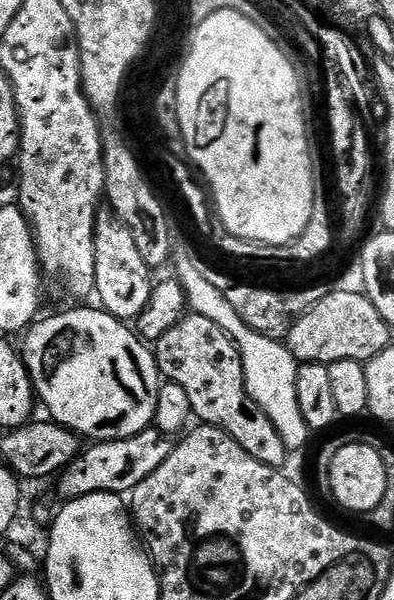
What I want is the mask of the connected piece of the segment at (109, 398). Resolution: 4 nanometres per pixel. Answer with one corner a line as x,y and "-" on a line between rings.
100,307
94,309
69,309
54,317
42,316
33,322
23,334
19,348
31,375
33,391
38,402
45,404
50,418
89,441
126,440
139,435
153,425
155,403
163,384
157,370
157,354
126,322
113,317

